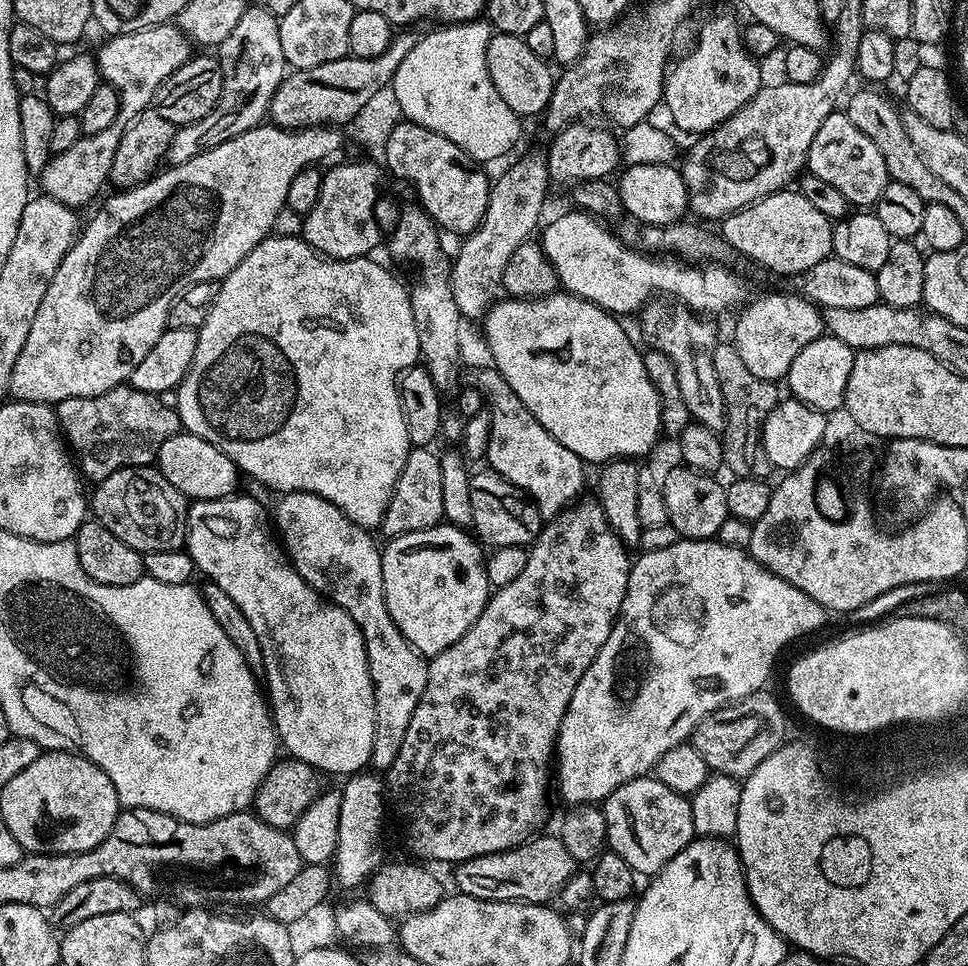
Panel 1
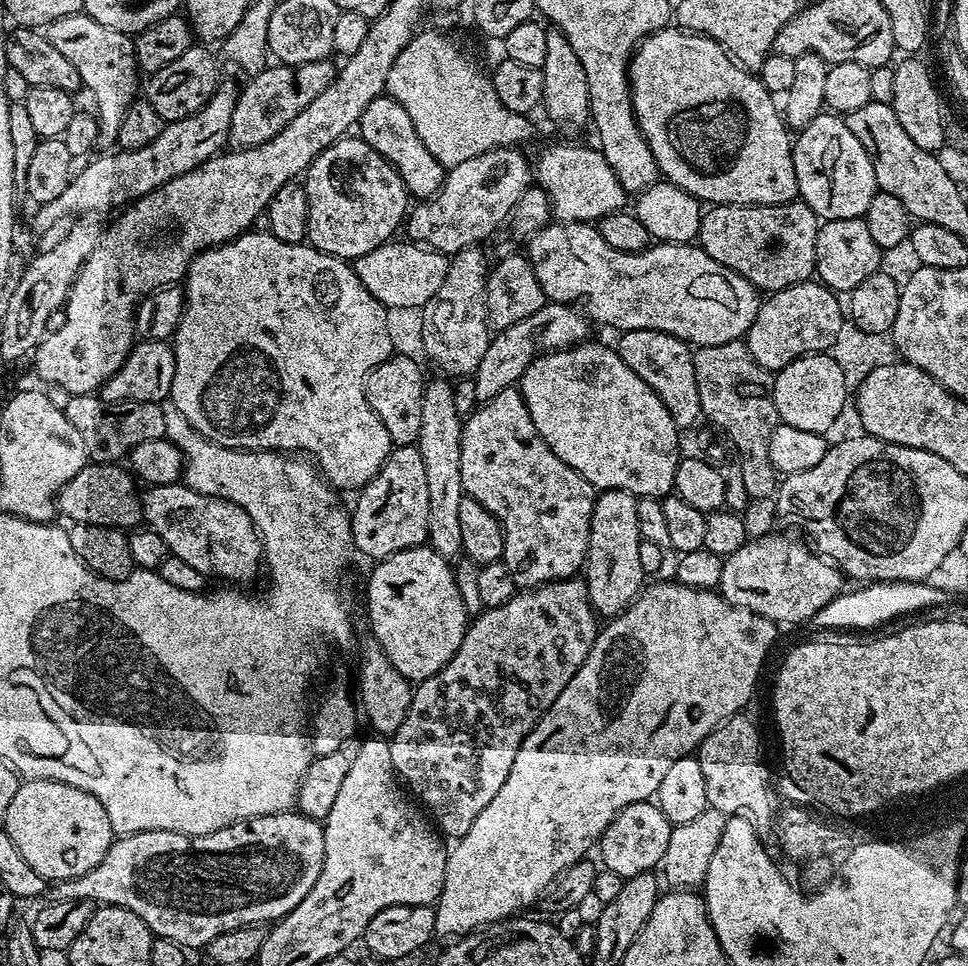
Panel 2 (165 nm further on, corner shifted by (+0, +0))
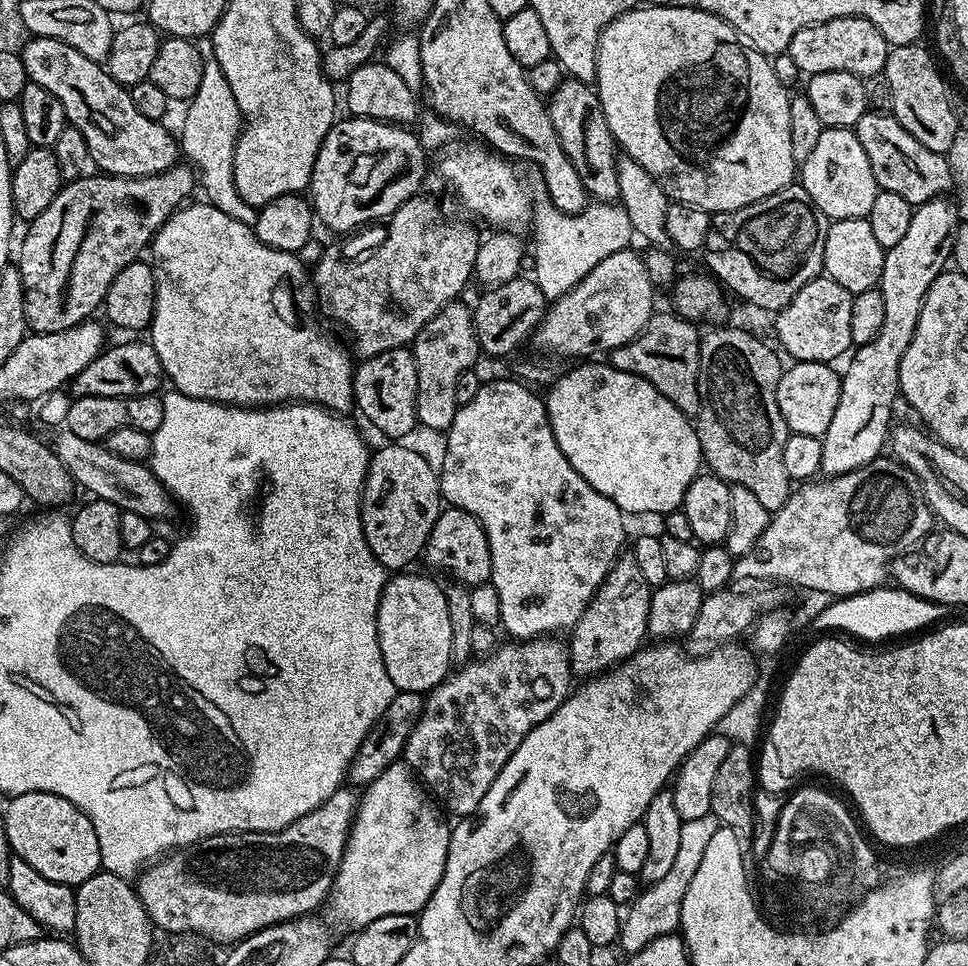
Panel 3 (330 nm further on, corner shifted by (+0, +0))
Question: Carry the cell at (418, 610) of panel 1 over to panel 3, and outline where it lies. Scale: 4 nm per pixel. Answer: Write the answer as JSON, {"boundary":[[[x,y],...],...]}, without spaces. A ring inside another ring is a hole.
{"boundary":[[[404,570],[387,581],[382,598],[376,602],[376,642],[384,659],[384,674],[390,678],[393,689],[402,692],[427,694],[437,688],[450,674],[453,667],[450,658],[450,610],[446,591],[439,588],[428,576],[415,576],[412,570]]]}

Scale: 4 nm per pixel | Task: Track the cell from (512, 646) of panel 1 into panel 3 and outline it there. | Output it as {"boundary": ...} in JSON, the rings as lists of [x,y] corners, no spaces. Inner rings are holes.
{"boundary":[[[538,636],[534,640],[507,643],[501,643],[486,656],[473,658],[468,663],[459,665],[437,688],[433,688],[431,692],[427,693],[424,701],[424,713],[420,715],[420,720],[414,726],[414,730],[404,747],[403,763],[412,767],[412,771],[422,781],[425,789],[449,813],[451,813],[450,811],[457,812],[457,817],[460,818],[467,818],[479,809],[482,798],[486,798],[486,790],[490,790],[494,778],[498,778],[502,766],[506,766],[506,762],[514,754],[514,750],[518,750],[522,738],[526,738],[526,734],[530,734],[530,730],[534,730],[534,726],[546,722],[546,718],[550,718],[550,714],[554,714],[554,710],[558,710],[558,706],[568,699],[570,689],[573,687],[572,680],[574,681],[574,673],[572,671],[572,663],[568,660],[568,645],[563,639],[553,638],[552,636]]]}

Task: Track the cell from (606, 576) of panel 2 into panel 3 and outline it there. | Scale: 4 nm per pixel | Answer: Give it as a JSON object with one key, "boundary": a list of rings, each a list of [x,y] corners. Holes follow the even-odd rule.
{"boundary":[[[630,554],[621,555],[567,637],[568,660],[577,677],[599,676],[630,659],[640,649],[648,636],[647,618],[650,616],[652,592],[646,578],[642,578],[642,570],[638,570],[638,562],[634,562]]]}

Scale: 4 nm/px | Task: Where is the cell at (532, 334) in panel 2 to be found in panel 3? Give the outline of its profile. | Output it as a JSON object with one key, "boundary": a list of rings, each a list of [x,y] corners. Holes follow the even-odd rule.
{"boundary":[[[627,247],[610,254],[610,258],[602,258],[586,278],[555,300],[534,334],[542,349],[584,360],[602,352],[611,353],[640,334],[654,315],[652,303],[658,292],[650,282],[650,274],[646,274],[643,255],[632,251]]]}

